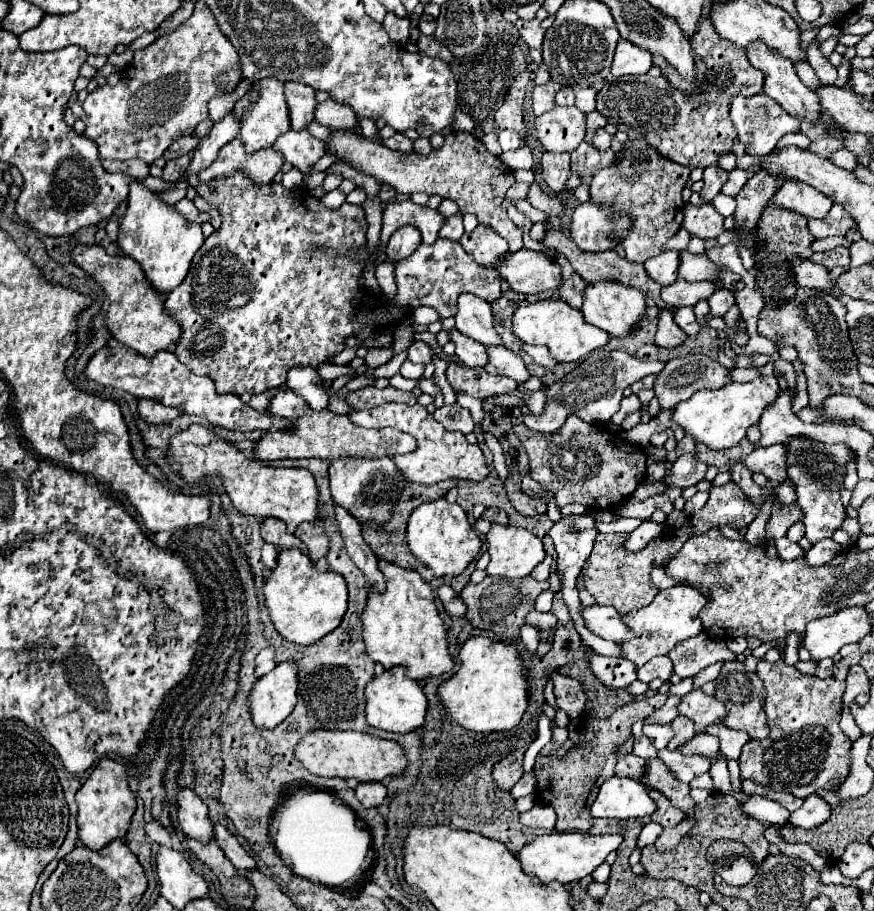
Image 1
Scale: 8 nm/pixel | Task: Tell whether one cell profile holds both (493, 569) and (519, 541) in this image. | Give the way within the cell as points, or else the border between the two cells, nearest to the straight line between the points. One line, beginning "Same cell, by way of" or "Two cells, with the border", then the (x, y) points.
Same cell, by way of (516, 558)

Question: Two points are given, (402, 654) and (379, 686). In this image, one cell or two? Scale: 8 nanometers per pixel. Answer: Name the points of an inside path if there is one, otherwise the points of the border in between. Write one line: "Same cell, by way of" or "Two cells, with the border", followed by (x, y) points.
Two cells, with the border (386, 670), (403, 667), (405, 668), (405, 670), (407, 670), (407, 676), (410, 677), (410, 679), (415, 679), (416, 681), (418, 681)

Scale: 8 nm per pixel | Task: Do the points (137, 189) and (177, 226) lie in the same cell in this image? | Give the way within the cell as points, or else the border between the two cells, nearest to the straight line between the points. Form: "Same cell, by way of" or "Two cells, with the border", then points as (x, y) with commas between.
Same cell, by way of (154, 203)

